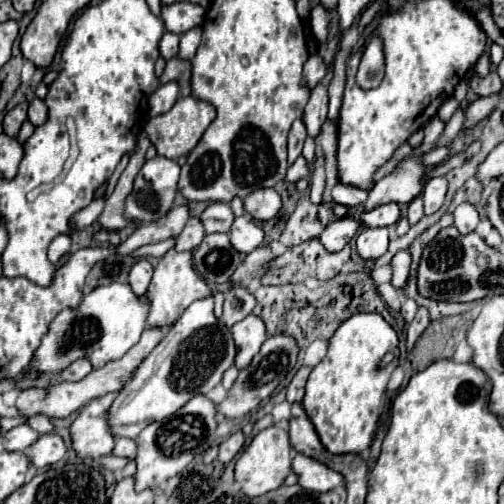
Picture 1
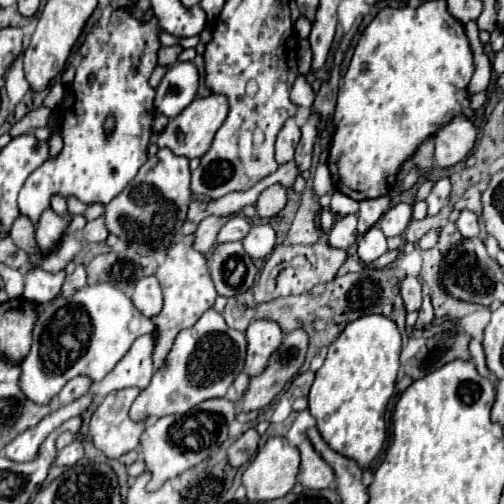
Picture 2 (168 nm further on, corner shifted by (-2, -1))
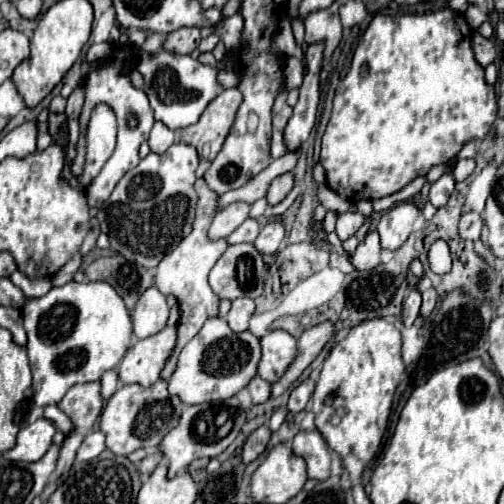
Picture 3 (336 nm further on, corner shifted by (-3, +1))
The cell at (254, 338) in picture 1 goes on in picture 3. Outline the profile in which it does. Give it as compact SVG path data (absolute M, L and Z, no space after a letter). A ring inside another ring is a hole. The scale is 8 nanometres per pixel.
M271 330L261 338L261 346L263 358L259 362L259 376L267 382L275 382L291 366L291 360L295 360L297 342L285 330Z

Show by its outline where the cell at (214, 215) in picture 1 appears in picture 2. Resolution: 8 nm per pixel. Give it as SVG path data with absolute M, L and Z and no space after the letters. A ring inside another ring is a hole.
M232 214L218 232L218 242L232 242L232 240L242 240L250 230L250 222L242 214Z

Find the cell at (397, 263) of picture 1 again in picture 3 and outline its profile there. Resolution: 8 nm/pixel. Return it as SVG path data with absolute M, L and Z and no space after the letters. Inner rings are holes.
M411 290L407 300L403 302L403 314L401 314L405 326L411 326L415 322L415 318L419 316L419 308L421 308L421 294L417 290Z

